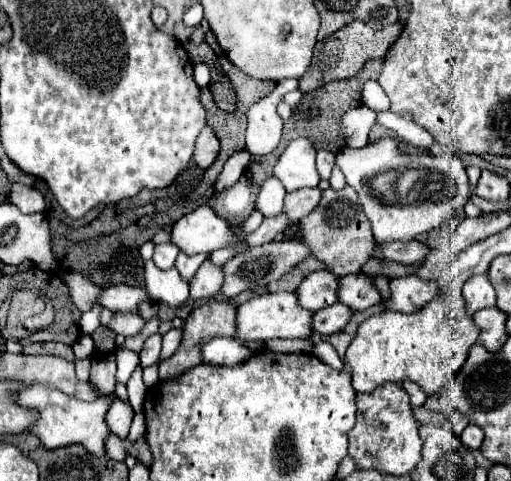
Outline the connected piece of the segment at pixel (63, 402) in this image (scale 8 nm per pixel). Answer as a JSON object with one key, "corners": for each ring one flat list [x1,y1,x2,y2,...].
{"corners":[[28,385,28,387,22,387,22,395,18,395,18,403,22,403,24,407,38,409,40,419,30,431,44,443,44,447,58,449,64,445,80,443,94,457,106,457,106,439,110,435,110,429,104,421,104,415,108,411,106,399,96,399,92,403,86,403,58,389,50,389,46,385]]}

